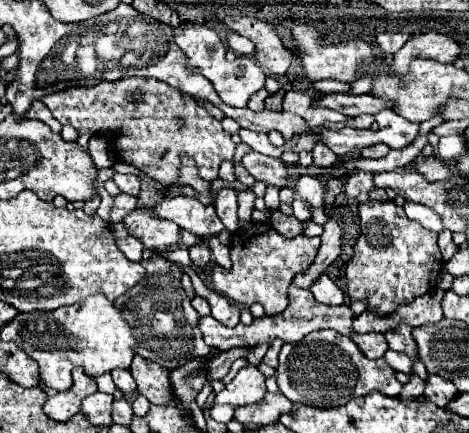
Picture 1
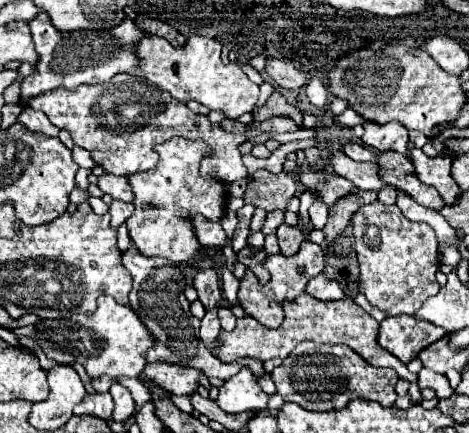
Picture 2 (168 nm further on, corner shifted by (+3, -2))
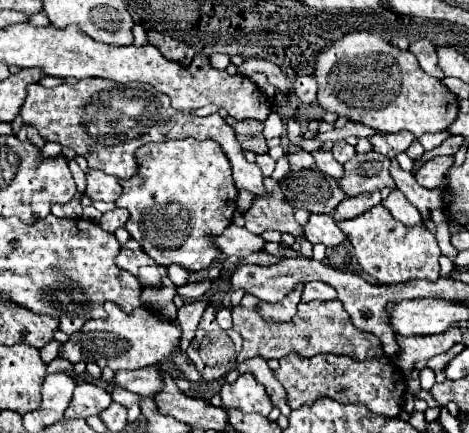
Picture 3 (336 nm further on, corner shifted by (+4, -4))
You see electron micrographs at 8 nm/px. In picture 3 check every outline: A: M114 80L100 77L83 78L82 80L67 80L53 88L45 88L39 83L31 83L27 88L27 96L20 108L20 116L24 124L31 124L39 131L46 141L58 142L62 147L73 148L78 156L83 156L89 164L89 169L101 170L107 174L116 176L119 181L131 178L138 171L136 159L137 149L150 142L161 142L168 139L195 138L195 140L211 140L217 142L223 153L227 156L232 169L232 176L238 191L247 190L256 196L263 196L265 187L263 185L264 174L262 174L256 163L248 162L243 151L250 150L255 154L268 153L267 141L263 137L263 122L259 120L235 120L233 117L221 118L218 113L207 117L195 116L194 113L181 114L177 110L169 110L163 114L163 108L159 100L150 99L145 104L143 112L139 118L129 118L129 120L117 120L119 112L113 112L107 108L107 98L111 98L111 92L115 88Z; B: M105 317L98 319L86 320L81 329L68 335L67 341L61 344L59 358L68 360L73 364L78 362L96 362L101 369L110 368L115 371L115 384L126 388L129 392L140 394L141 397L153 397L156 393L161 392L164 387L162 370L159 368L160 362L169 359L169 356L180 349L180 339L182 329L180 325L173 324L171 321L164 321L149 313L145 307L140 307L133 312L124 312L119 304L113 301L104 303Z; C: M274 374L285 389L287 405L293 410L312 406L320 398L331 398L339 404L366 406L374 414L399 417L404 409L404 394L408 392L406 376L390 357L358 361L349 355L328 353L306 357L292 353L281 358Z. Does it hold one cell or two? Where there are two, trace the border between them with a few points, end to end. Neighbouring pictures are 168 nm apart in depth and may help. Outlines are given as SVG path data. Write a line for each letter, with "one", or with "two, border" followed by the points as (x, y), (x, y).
A: two, border (226, 120), (234, 130), (235, 139), (244, 150)
B: two, border (158, 365), (153, 363), (137, 369), (123, 368), (119, 369), (116, 373)
C: one

